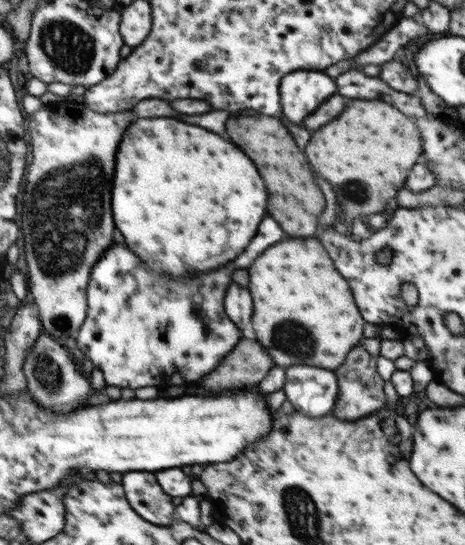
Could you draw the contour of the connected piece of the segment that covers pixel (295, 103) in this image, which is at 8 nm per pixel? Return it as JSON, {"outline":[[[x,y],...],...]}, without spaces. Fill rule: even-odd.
{"outline":[[[295,70],[281,78],[280,100],[285,117],[301,125],[327,97],[337,93],[335,81],[322,70]]]}

